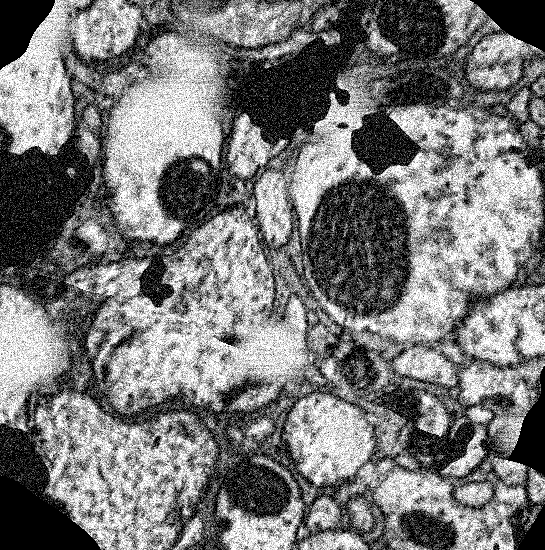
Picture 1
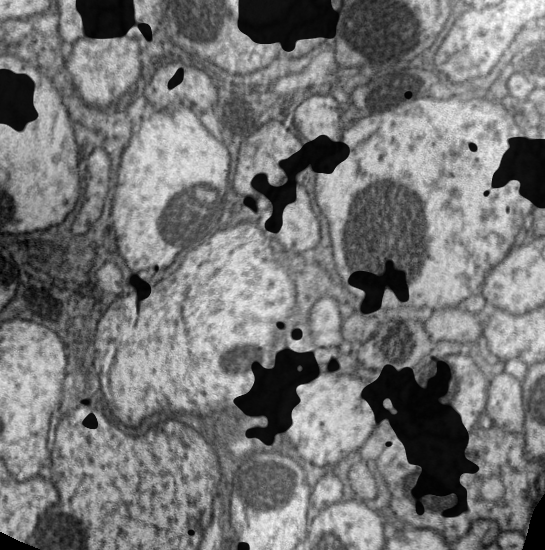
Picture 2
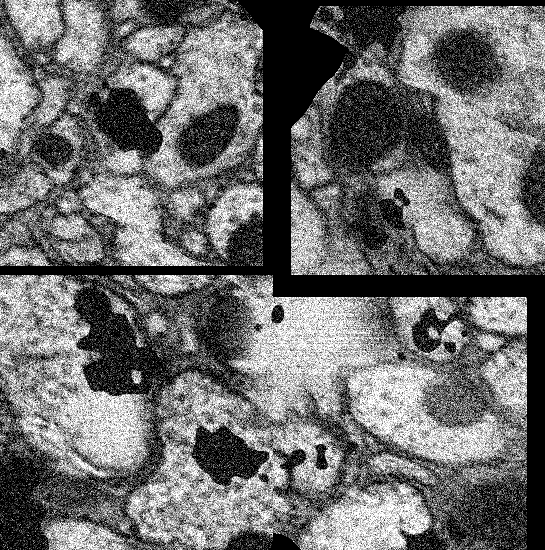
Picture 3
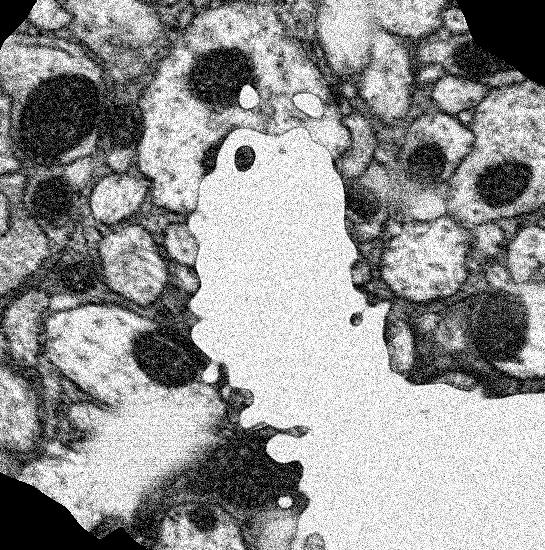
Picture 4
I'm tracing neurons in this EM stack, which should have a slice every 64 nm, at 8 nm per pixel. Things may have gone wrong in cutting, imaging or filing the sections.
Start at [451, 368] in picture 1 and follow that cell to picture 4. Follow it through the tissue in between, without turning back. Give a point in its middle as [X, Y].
[353, 164]

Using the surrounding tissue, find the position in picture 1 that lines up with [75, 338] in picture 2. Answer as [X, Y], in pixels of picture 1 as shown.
[62, 317]

